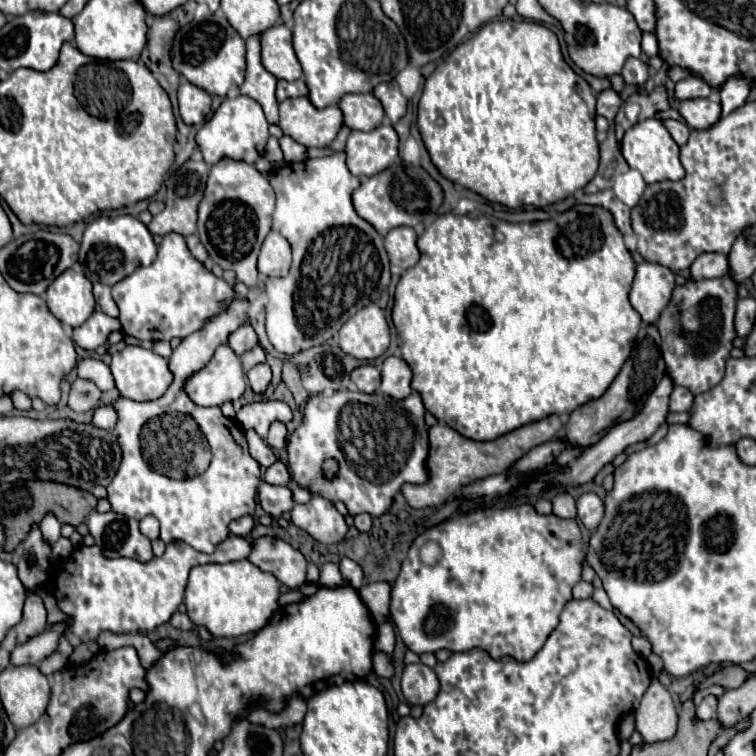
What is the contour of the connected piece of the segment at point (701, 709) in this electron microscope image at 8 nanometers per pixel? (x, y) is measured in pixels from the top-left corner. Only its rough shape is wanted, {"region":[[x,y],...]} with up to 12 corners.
{"region":[[705,696],[697,706],[697,718],[711,720],[717,712],[717,698]]}

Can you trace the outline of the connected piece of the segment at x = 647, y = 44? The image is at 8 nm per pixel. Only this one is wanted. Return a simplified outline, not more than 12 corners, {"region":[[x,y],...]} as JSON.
{"region":[[645,32],[641,46],[647,56],[659,54],[655,34]]}

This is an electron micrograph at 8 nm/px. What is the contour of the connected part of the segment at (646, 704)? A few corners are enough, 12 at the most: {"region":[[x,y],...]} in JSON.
{"region":[[653,678],[635,710],[645,742],[675,736],[671,694]]}

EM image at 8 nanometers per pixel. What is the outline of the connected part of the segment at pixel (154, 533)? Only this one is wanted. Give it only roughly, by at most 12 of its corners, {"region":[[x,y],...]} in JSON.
{"region":[[153,516],[139,522],[139,530],[147,538],[159,536],[159,522]]}

